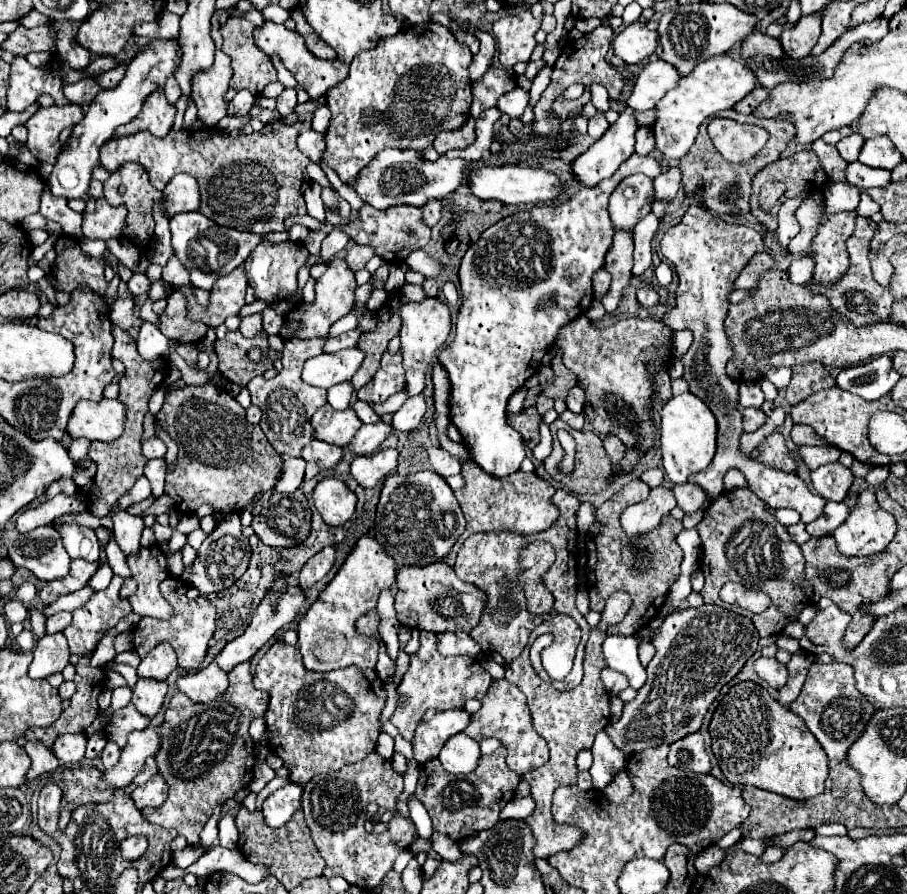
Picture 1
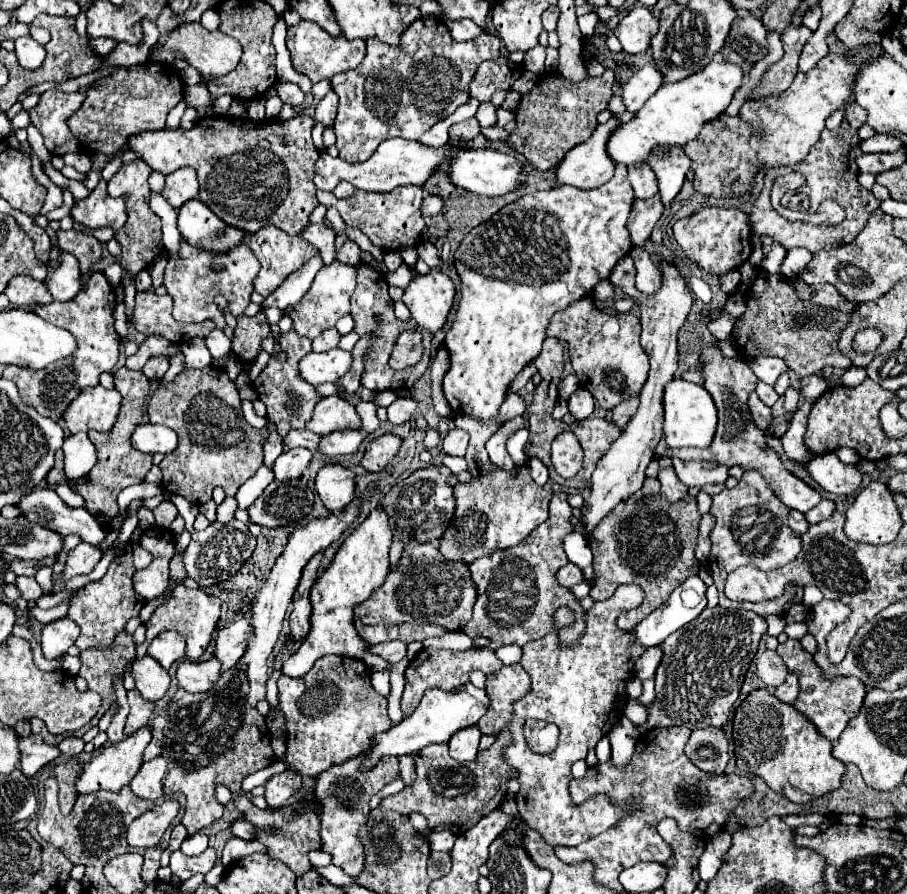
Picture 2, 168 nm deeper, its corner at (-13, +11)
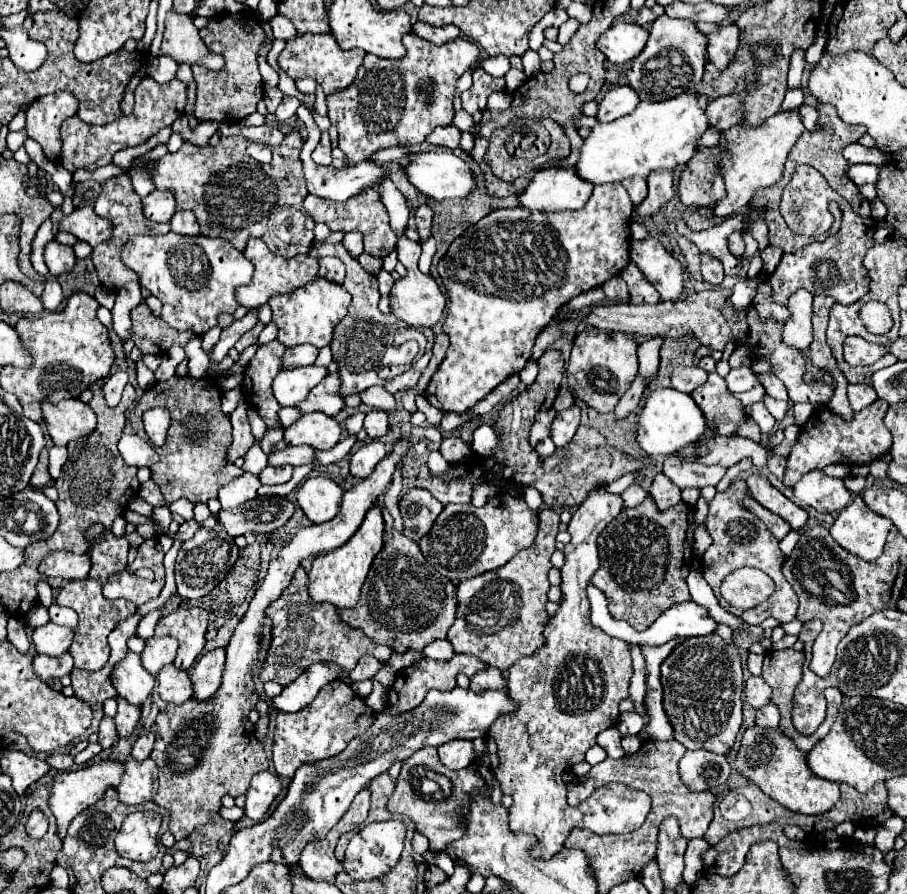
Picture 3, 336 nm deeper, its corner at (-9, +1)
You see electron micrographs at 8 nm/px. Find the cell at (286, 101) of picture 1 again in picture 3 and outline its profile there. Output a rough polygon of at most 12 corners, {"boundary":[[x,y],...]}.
{"boundary":[[284,97],[274,115],[278,121],[294,117],[300,101]]}

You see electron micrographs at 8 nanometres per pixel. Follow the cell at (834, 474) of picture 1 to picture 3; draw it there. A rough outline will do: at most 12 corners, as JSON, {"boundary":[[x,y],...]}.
{"boundary":[[810,471],[792,487],[816,511],[836,513],[850,503],[842,479]]}

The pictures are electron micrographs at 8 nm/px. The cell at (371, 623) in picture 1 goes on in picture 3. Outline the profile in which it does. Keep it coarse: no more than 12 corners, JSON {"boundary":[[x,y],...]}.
{"boundary":[[402,475],[392,531],[356,607],[338,617],[396,653],[454,623],[456,587],[402,535]]}

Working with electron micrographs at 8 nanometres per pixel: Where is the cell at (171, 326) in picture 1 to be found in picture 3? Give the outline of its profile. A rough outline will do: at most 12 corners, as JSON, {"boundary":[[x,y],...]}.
{"boundary":[[144,303],[130,311],[130,337],[142,353],[184,347],[192,331],[172,329]]}

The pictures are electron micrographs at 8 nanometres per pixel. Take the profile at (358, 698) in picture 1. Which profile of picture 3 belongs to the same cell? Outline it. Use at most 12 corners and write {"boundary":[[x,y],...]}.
{"boundary":[[342,681],[276,715],[282,777],[366,731],[374,711]]}

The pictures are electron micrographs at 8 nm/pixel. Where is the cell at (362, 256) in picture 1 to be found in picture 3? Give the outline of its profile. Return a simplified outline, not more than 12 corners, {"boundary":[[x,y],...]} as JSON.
{"boundary":[[322,257],[318,277],[344,283],[344,263]]}

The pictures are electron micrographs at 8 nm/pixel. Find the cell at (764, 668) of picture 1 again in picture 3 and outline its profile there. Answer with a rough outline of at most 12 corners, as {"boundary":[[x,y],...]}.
{"boundary":[[762,677],[744,683],[744,701],[752,709],[770,703],[770,687]]}

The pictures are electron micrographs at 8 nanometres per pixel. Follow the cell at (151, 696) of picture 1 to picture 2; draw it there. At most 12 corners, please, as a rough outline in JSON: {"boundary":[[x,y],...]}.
{"boundary":[[148,655],[134,661],[132,677],[142,697],[160,701],[168,671]]}

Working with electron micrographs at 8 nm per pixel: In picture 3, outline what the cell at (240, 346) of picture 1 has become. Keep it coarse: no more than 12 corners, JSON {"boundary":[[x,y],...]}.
{"boundary":[[258,321],[254,329],[238,339],[234,345],[238,353],[256,343],[264,325]]}

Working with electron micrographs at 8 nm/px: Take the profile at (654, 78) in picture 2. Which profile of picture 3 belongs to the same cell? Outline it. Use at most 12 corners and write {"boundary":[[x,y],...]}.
{"boundary":[[626,85],[614,87],[598,101],[600,123],[634,111],[640,101]]}

